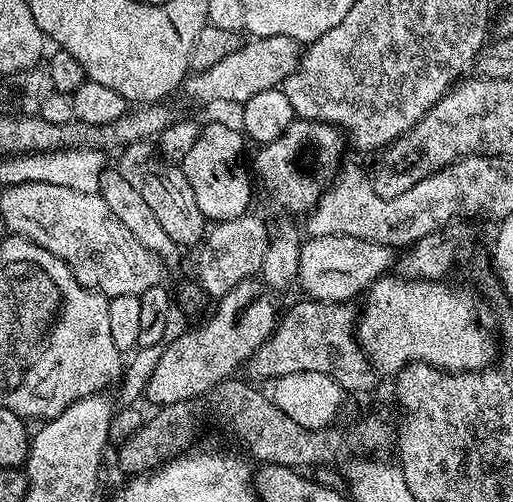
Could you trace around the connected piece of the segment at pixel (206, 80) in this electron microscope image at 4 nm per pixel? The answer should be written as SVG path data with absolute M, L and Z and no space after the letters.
M270 35L269 37L252 37L245 40L231 55L226 55L219 63L214 63L201 73L192 73L182 86L192 101L201 101L204 105L212 105L215 101L237 101L243 103L250 95L258 95L258 91L275 89L283 86L284 80L296 69L302 56L301 42L290 39L286 35Z

